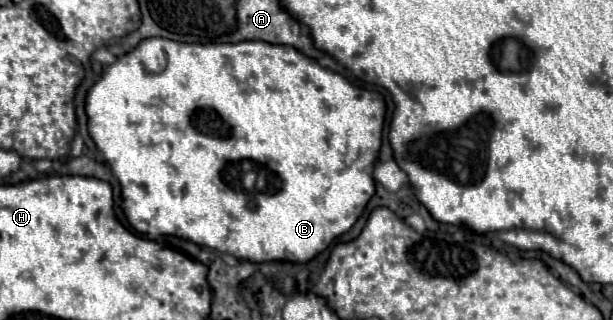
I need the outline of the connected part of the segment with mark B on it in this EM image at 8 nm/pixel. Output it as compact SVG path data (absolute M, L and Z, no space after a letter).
M150 37L142 41L134 51L126 53L116 63L104 69L102 79L86 95L86 113L88 131L98 151L104 155L112 173L122 185L126 217L138 233L148 237L174 235L252 263L308 263L316 255L320 255L336 237L352 229L352 225L362 217L368 201L376 193L374 165L382 147L382 129L386 117L384 97L378 91L368 91L352 85L342 75L318 65L314 59L304 57L304 53L288 45L268 45L264 41L242 41L234 45L190 45L162 37Z

